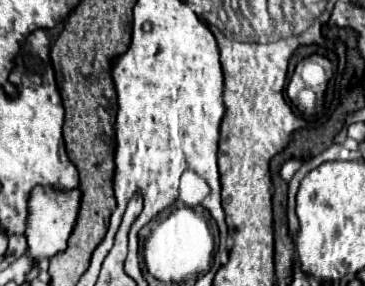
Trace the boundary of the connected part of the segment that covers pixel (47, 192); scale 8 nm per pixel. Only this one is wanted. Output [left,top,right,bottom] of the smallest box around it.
[25,187,81,261]

